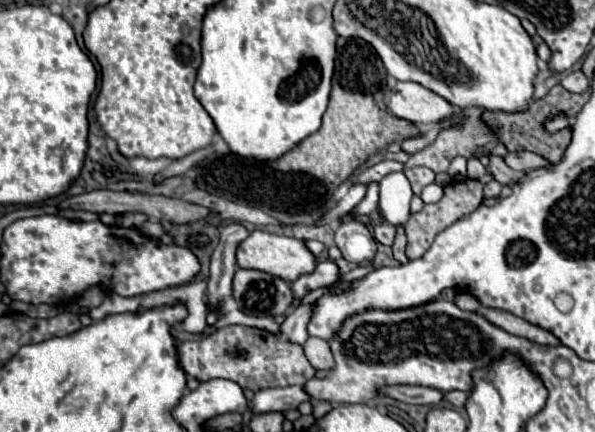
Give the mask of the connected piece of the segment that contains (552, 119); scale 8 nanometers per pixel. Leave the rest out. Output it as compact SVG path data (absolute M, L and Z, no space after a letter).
M558 113L558 115L550 115L550 117L546 117L542 125L544 125L546 131L556 133L556 131L562 131L562 129L570 127L572 123L570 123L570 117L568 117L566 113Z

